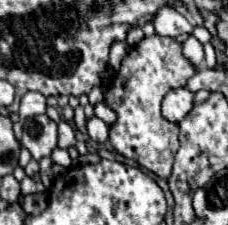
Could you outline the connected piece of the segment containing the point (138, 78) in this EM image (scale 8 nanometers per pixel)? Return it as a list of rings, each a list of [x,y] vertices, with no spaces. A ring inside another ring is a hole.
[[[145,36],[125,54],[119,72],[115,72],[105,92],[105,104],[117,114],[115,124],[109,128],[111,146],[163,180],[171,176],[173,156],[179,148],[179,126],[163,118],[161,100],[169,90],[185,86],[195,72],[197,66],[183,56],[181,44],[175,38]]]

